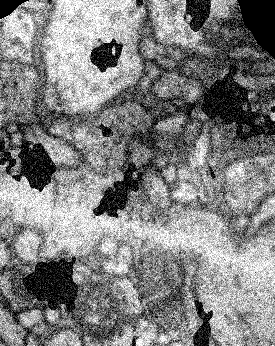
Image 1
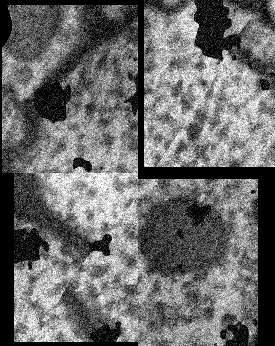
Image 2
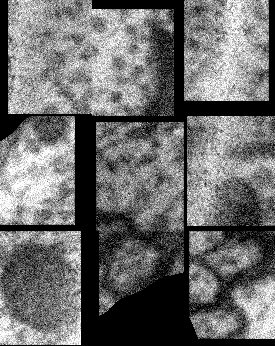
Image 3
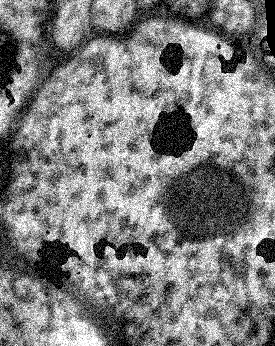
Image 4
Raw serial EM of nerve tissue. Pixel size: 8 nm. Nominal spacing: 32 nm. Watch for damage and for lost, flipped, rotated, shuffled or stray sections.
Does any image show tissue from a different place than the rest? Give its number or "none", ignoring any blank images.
1

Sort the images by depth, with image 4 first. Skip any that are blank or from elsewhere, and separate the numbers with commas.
4, 3, 2

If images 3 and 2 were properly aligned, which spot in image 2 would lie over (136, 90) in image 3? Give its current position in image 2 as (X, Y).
(58, 187)

